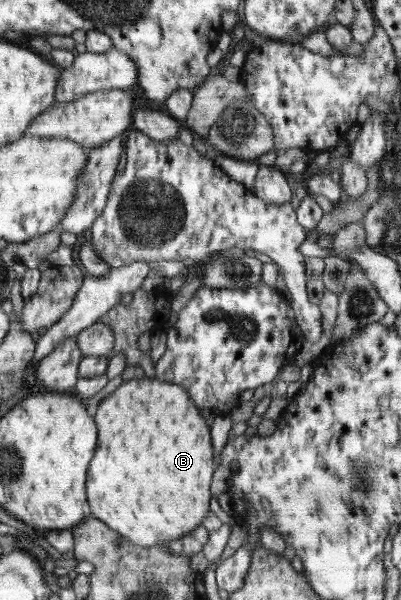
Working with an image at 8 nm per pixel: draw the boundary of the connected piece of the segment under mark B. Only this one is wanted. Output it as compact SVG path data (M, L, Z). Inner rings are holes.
M148 376L126 380L108 397L103 398L96 409L92 411L97 426L98 446L96 446L96 454L94 454L92 462L90 462L88 480L86 480L86 490L88 490L87 502L90 504L93 517L104 522L110 529L122 535L126 541L146 548L178 540L186 536L186 534L190 534L198 526L203 525L204 519L208 517L212 509L211 500L213 497L212 492L210 492L210 485L214 476L214 449L211 443L210 425L209 427L206 425L206 421L204 421L200 411L190 398L187 390L184 390L177 384Z

